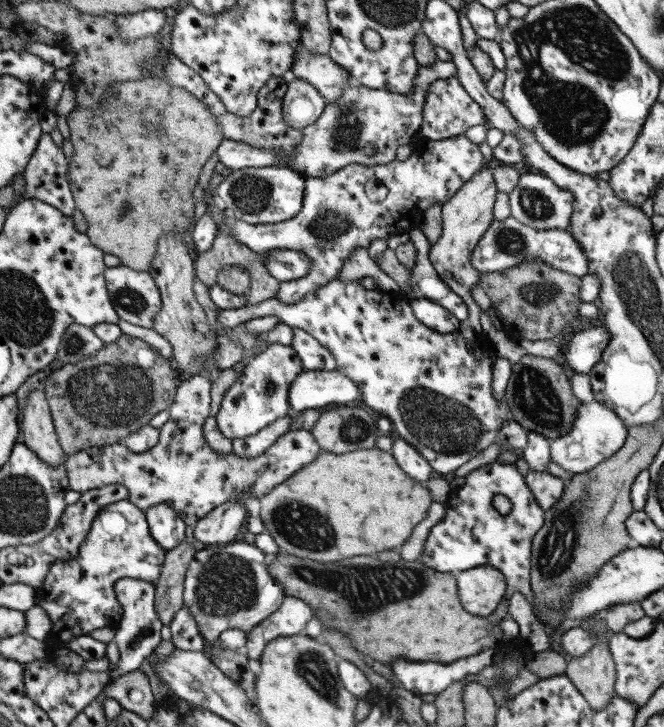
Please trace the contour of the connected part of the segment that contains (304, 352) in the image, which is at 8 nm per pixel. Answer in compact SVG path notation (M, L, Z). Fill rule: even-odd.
M293 327L293 333L291 347L302 360L304 369L333 371L337 368L336 359L330 349L320 344L309 332Z

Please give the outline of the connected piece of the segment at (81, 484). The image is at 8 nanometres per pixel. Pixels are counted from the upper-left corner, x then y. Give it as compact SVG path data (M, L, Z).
M203 373L177 382L174 402L167 408L169 419L159 428L159 441L150 450L132 452L126 445L116 443L66 455L70 491L84 493L107 485L122 485L134 507L146 512L150 507L168 503L187 526L194 526L238 493L252 493L252 499L260 499L317 457L319 444L311 431L304 429L288 431L254 458L239 457L233 452L221 455L213 450L202 433L210 416L212 380L214 375Z

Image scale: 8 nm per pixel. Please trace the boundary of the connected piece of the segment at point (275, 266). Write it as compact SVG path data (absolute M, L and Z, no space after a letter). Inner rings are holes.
M270 249L267 251L266 269L276 280L290 282L308 275L312 262L303 252L288 249Z

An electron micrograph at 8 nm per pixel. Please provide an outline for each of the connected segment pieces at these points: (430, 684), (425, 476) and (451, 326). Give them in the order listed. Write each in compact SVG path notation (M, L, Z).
M489 648L450 664L396 659L390 665L400 687L417 695L438 694L453 682L463 680L468 674L477 675L485 666L492 665L496 654L497 649Z
M396 437L396 439L393 440L390 451L393 457L396 458L398 466L400 466L408 476L412 476L414 480L418 480L420 484L428 484L428 480L432 478L432 468L418 450L411 444L408 444L402 437Z
M410 300L410 306L414 316L436 332L448 334L459 330L460 321L449 310L432 300Z

